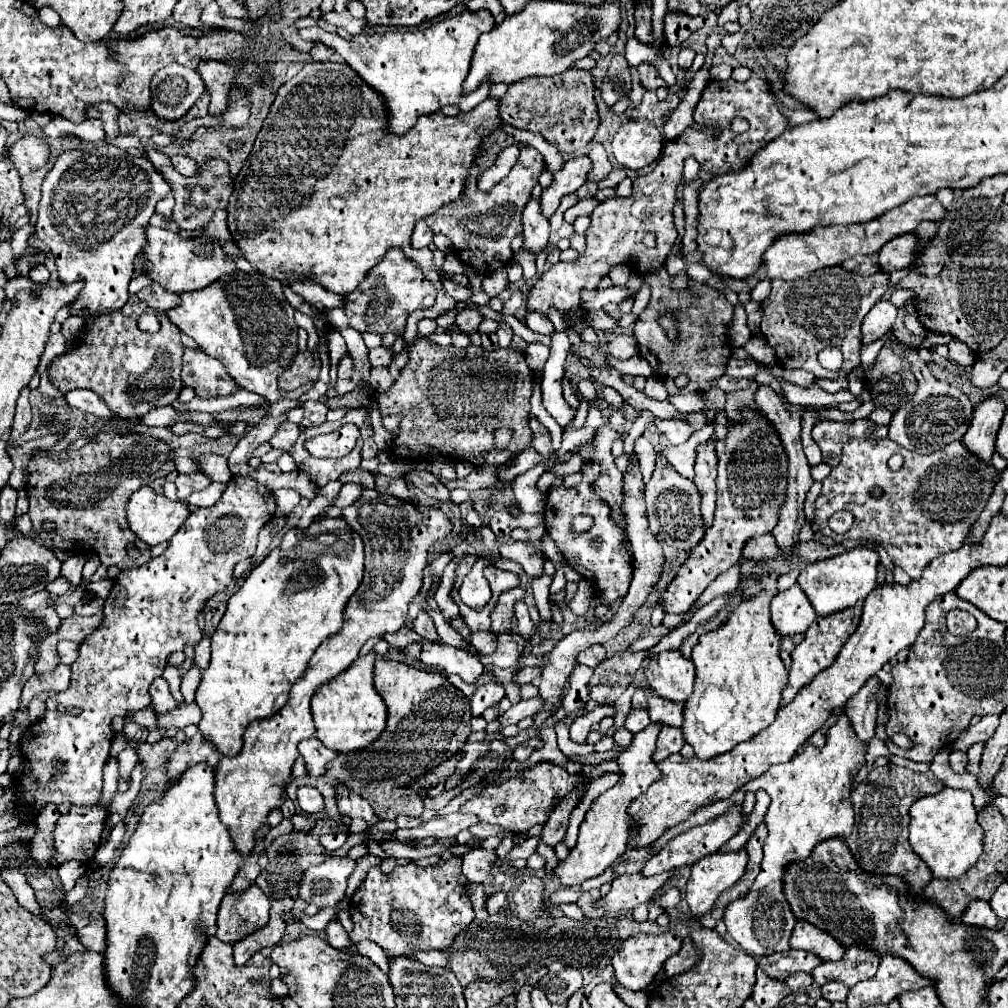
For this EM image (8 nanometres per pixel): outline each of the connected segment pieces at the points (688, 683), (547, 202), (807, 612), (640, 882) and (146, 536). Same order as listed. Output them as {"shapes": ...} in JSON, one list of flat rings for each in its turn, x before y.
{"shapes":[[[669,650,657,654,649,662,645,676,659,696,673,702,685,702,693,690,695,664,685,658,681,650]],[[579,156,565,162,563,168,555,172,553,184,547,190,543,190,543,196,541,196,541,212,545,218,551,218,555,214,563,196,575,192,579,186,587,182,587,174,591,168,593,168,591,158]],[[793,584,791,588,779,592,771,602,771,620,781,636,803,634,815,618,815,608,799,584]],[[641,874,619,876,611,882,609,894,601,896,595,902,595,908,605,910,605,912,625,912,625,910,631,912,639,904,649,902,653,892,659,890,661,886,665,886,671,876,673,874,659,874,659,876,651,876,651,878,645,878]],[[141,486,127,502,127,522,139,540,149,546,169,540,189,518,189,504,169,500,149,486]]]}

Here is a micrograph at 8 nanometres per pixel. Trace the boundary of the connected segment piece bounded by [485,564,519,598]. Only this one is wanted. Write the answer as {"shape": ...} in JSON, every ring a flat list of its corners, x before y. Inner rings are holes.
{"shape":[[489,564,485,568,485,578,489,580,493,598,497,598,503,590,509,590,509,588,517,588,519,586,519,576,517,574,507,572,507,570,501,570,501,568,493,566,493,564]]}

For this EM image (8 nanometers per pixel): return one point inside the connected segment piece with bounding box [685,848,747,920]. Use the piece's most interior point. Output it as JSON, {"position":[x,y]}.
{"position":[710,876]}

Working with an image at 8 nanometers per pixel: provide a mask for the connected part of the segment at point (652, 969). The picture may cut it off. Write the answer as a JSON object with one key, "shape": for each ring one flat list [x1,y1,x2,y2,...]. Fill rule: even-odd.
{"shape":[[665,932,665,934,657,934,657,936,649,936,649,934,637,934,631,936,627,940,623,940,615,954,613,954,613,968,615,968,615,978,621,986,631,988,631,990,643,990,653,976,663,968,663,962,671,956,677,954,681,946,681,938,673,932]]}

